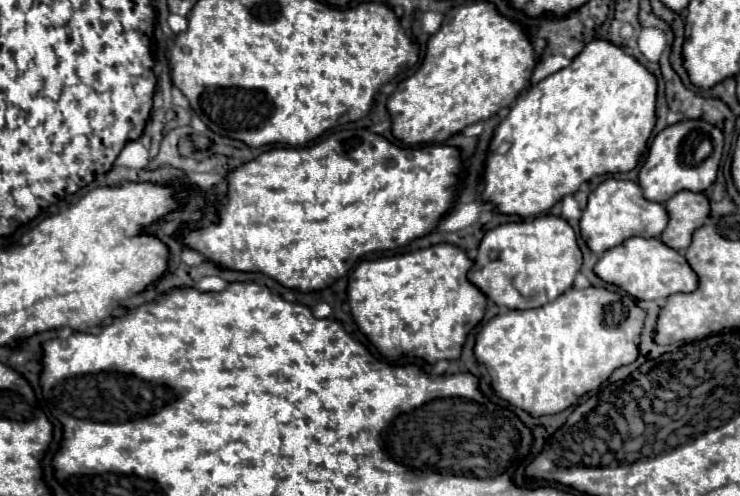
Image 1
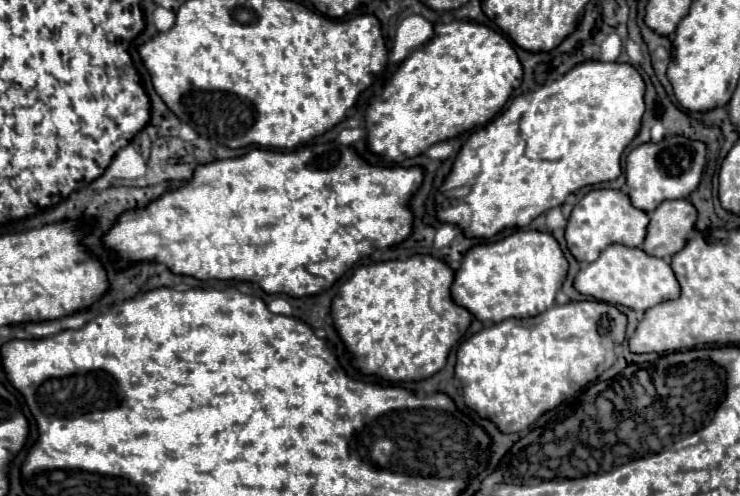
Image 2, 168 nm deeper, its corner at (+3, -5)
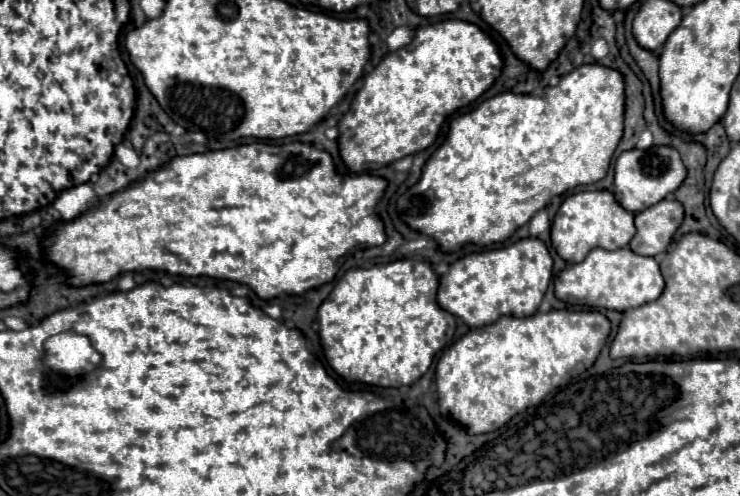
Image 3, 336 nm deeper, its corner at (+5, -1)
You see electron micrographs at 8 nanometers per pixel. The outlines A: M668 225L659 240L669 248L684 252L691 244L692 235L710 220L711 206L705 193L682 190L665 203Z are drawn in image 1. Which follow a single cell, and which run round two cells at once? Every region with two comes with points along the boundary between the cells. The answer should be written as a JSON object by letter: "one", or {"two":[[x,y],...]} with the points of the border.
{"A":"one"}

